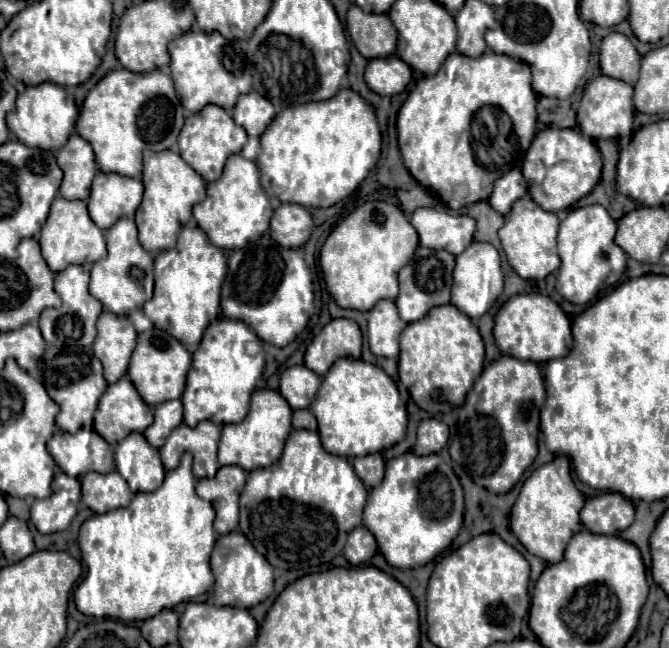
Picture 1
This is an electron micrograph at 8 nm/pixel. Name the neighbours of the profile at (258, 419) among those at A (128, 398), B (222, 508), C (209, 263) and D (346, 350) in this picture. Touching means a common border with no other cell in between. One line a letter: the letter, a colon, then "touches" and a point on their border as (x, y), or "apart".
A: apart
B: touches (235, 465)
C: apart
D: apart

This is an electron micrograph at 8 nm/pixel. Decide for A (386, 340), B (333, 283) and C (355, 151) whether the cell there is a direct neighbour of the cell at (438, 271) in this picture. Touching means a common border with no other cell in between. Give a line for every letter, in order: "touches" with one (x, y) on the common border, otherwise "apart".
A: touches (398, 313)
B: touches (400, 270)
C: apart

